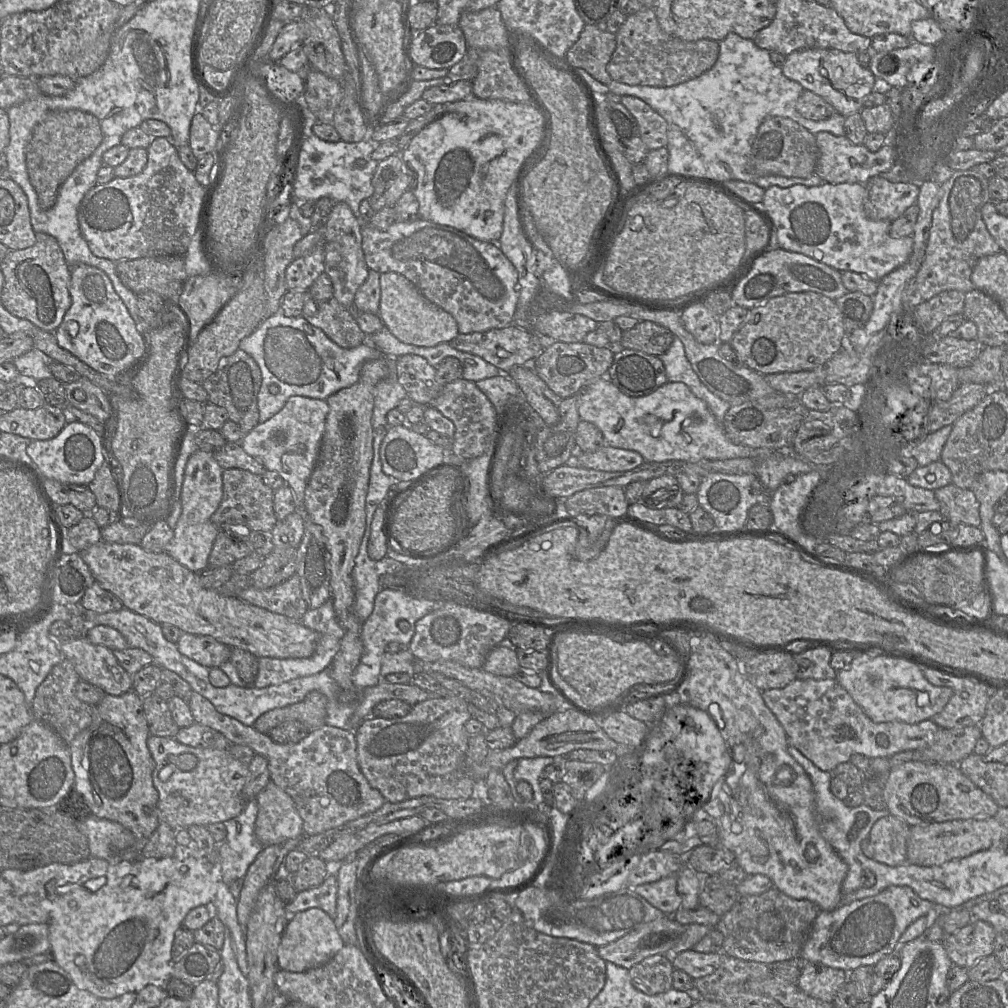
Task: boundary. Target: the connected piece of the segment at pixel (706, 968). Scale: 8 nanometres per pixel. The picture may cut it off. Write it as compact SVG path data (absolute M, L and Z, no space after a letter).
M689 949L680 953L673 961L674 969L683 970L693 979L712 974L724 961L726 955L720 953L700 953Z

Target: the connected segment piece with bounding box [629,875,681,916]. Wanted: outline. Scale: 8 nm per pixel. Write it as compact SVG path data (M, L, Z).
M677 875L629 888L667 916L673 916L681 907L681 897L677 891Z

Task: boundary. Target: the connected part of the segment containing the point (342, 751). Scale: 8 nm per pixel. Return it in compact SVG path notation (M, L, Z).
M192 690L187 701L194 721L221 733L232 744L250 747L265 757L271 781L294 801L303 821L304 836L314 836L379 809L387 800L370 785L357 761L354 730L325 724L296 744L278 744L269 734L219 713L209 700Z

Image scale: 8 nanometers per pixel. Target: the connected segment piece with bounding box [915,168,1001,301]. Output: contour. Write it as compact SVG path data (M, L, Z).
M975 169L954 171L949 180L940 185L941 199L932 214L932 224L925 256L916 275L918 299L929 300L937 294L957 290L972 291L972 271L977 261L1001 252L982 218L983 206L991 202L989 179Z

